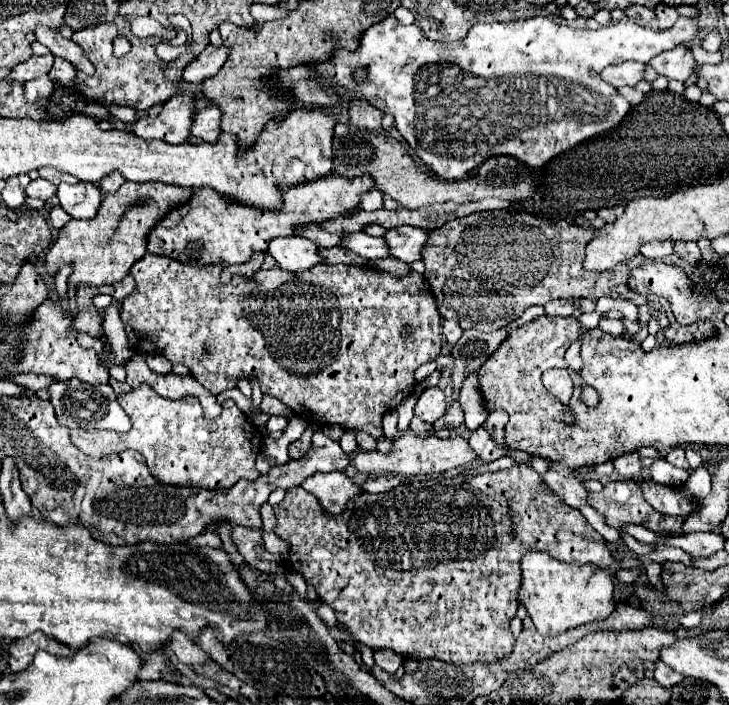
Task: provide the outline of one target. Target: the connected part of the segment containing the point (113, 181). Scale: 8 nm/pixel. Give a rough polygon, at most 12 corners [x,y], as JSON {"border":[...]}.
{"border":[[111,172],[99,182],[103,194],[115,192],[123,184],[119,172]]}

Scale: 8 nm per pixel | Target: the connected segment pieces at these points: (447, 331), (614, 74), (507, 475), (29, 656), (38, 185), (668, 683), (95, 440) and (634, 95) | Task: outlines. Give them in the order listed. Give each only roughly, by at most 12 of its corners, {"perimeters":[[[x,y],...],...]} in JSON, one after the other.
{"perimeters":[[[443,320],[445,340],[453,346],[463,334],[455,320]],[[645,64],[607,66],[601,78],[619,88],[643,80]],[[527,466],[273,508],[373,650],[513,652],[521,556],[617,560]],[[41,632],[13,640],[9,666],[13,672],[27,668],[35,652],[73,656],[75,650],[55,644]],[[37,178],[25,188],[31,198],[51,202],[55,188],[51,182]],[[661,660],[655,662],[655,680],[671,688],[685,676]],[[147,384],[118,401],[129,434],[71,430],[103,458],[133,448],[157,480],[211,490],[259,478],[261,434],[233,400]],[[619,88],[623,96],[631,106],[643,102],[643,94],[635,88]]]}

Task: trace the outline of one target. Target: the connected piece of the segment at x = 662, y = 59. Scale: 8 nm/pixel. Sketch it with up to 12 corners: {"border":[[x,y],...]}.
{"border":[[687,46],[655,56],[657,74],[685,82],[695,60]]}

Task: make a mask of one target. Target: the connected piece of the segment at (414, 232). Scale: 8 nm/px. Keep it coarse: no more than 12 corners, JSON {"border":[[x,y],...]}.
{"border":[[417,226],[385,234],[391,256],[407,264],[421,260],[429,232]]}

